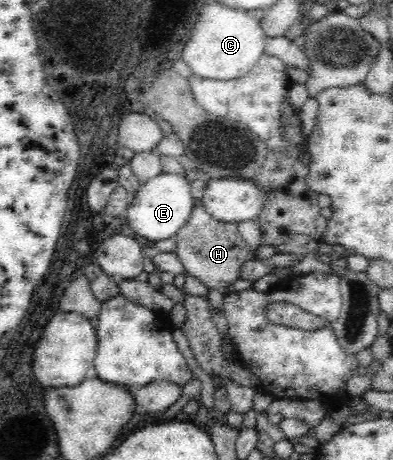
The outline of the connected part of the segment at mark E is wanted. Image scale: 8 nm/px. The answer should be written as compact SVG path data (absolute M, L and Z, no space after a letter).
M164 173L152 177L149 181L140 184L127 207L129 227L141 237L149 241L175 238L176 233L187 223L193 207L195 197L191 193L191 184L185 173Z

